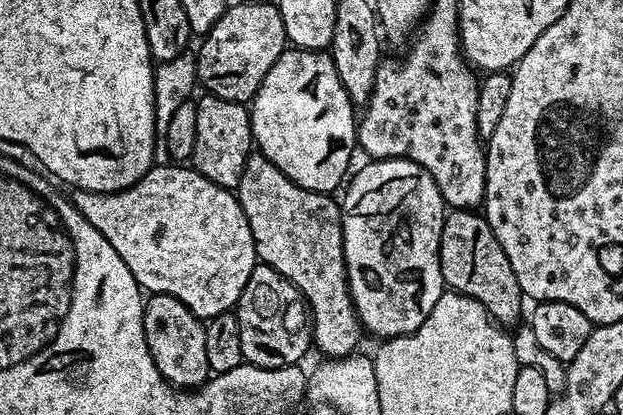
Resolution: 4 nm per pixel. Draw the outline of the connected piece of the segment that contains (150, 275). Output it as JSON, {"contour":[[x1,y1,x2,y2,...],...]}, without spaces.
{"contour":[[172,163,153,165,137,183,121,192,71,189,69,196,77,211,105,235,144,292,173,295,202,321,232,312,238,306,257,258,253,231,249,231,251,221,245,219,245,211,232,190,221,188,192,166]]}

